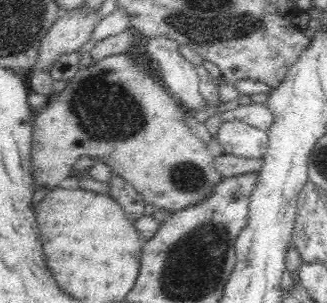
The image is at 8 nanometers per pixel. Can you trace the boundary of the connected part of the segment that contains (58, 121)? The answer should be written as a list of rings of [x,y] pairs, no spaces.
[[[128,53],[115,54],[112,56],[104,57],[99,61],[92,64],[91,67],[79,69],[78,72],[66,81],[65,88],[58,93],[58,96],[48,98],[45,108],[42,108],[37,118],[32,121],[32,145],[31,145],[31,164],[32,164],[32,177],[34,180],[35,188],[46,188],[47,190],[53,189],[58,184],[61,184],[65,178],[69,177],[69,172],[72,170],[74,162],[83,155],[95,156],[99,160],[107,163],[114,171],[115,175],[124,178],[142,197],[146,205],[153,204],[157,210],[167,211],[167,213],[175,213],[178,211],[186,210],[200,203],[203,203],[215,190],[217,182],[221,182],[224,176],[215,169],[215,157],[209,153],[206,144],[197,138],[187,126],[184,121],[185,112],[188,109],[181,106],[181,104],[167,91],[167,88],[161,83],[159,77],[155,77],[153,73],[147,72],[147,65],[139,64],[132,60]]]

